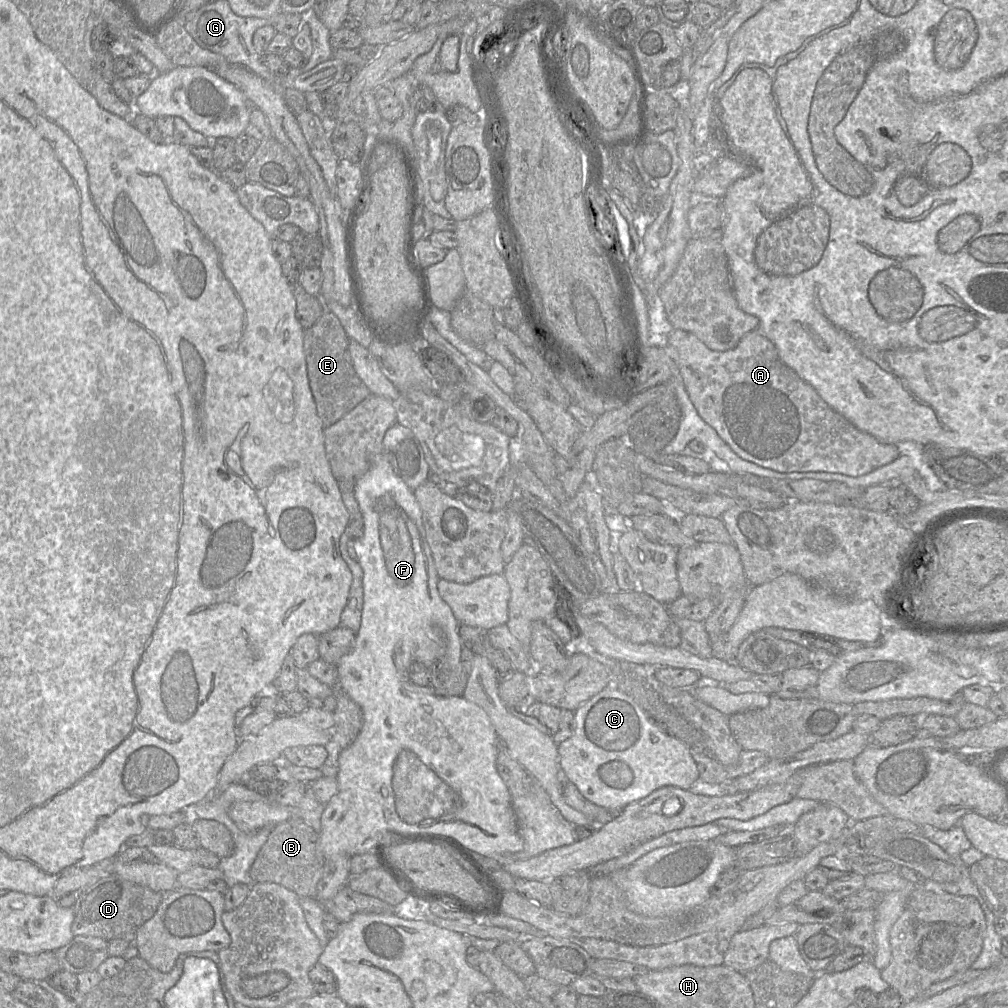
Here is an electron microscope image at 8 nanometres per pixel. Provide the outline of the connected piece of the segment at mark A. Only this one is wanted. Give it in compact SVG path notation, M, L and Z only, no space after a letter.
M674 328L669 334L668 345L673 346L678 352L679 373L684 381L687 393L700 417L718 433L739 457L744 460L778 472L830 472L857 477L870 473L900 457L897 445L883 443L872 435L860 431L843 416L831 409L810 384L802 380L796 372L781 361L774 344L757 330L745 334L738 345L731 350L714 351L709 349L695 335Z

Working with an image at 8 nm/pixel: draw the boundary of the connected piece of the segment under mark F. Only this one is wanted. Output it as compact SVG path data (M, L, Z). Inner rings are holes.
M385 451L372 457L369 469L354 484L354 496L363 519L363 532L355 541L357 561L363 570L363 606L360 627L355 634L354 647L337 663L337 687L360 707L363 723L353 743L339 754L336 776L338 793L324 805L321 815L318 848L325 858L333 855L354 856L370 853L371 851L375 852L385 842L414 835L444 837L463 844L472 852L485 856L519 852L524 846L523 839L518 831L517 819L512 806L512 796L497 771L496 759L500 740L488 715L479 706L469 702L463 696L438 696L432 688L432 678L439 666L446 665L452 670L458 667L461 655L461 640L458 635L459 623L451 608L438 593L437 583L439 577L426 540L422 510L413 491L395 474L388 453Z

